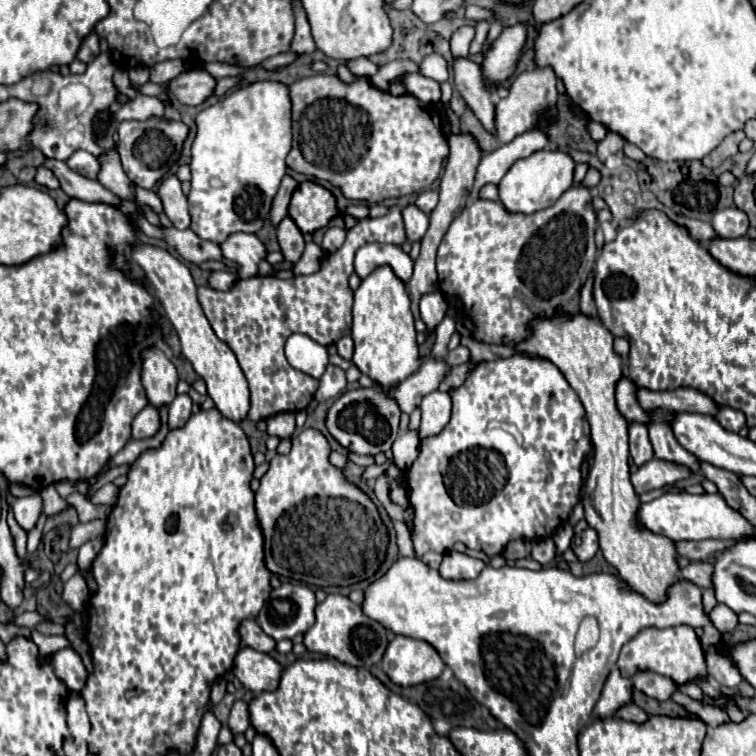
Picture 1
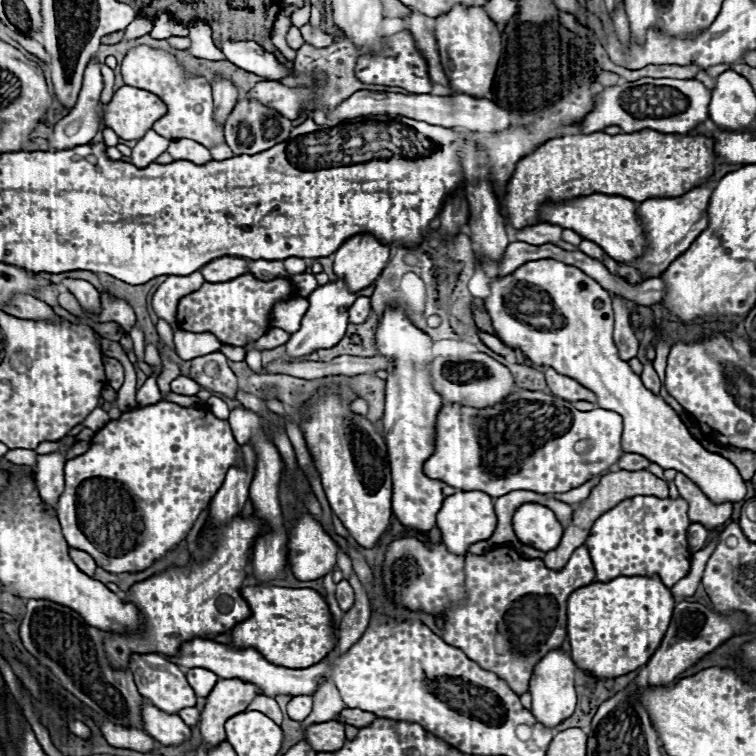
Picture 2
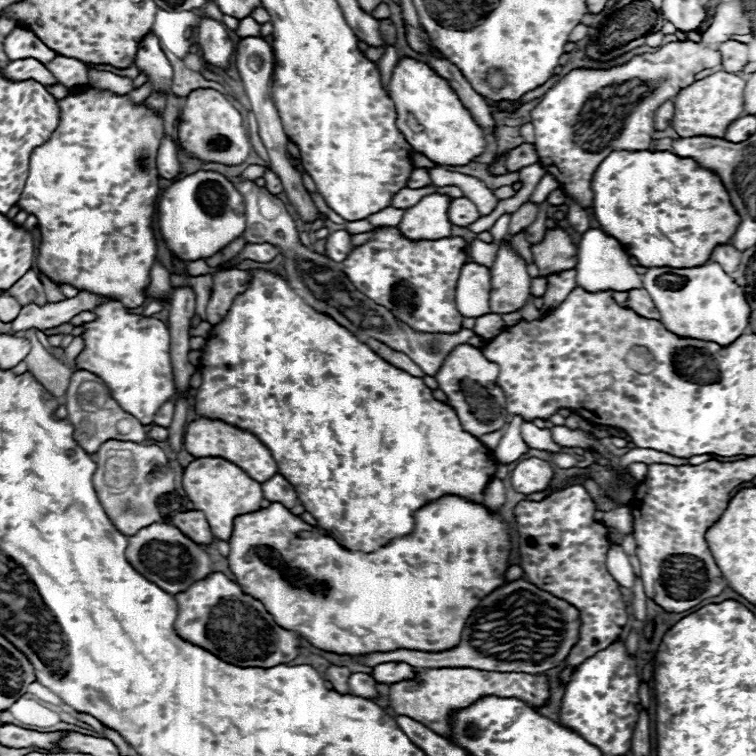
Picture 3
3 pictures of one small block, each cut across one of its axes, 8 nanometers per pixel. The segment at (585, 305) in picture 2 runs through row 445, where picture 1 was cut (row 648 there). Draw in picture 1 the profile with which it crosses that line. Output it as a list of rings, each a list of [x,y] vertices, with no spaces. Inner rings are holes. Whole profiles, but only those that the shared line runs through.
[[[686,624],[670,626],[664,630],[658,630],[658,628],[640,630],[630,642],[626,642],[622,646],[616,666],[624,678],[632,678],[634,674],[646,672],[646,670],[674,678],[674,682],[678,682],[678,684],[688,682],[688,680],[696,678],[698,674],[706,676],[706,662],[704,662],[702,646],[700,646],[692,626],[686,626]]]

